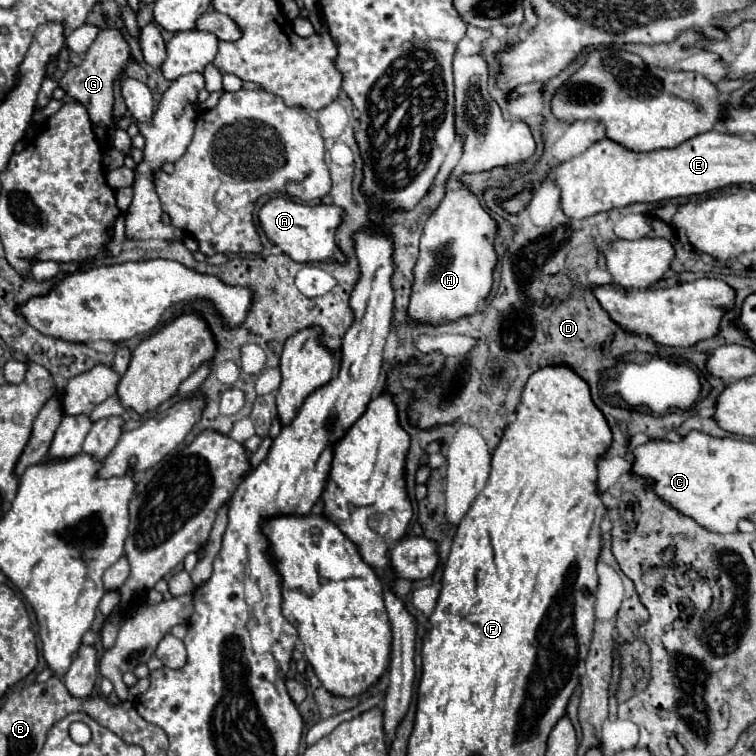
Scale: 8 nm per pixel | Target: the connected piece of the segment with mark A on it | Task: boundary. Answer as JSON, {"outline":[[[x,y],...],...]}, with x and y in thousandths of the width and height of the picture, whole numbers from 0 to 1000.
{"outline":[[[368,261],[368,263],[357,263],[344,276],[344,295],[347,295],[347,303],[354,311],[354,316],[394,348],[455,348],[458,337],[442,321],[442,308],[452,298],[455,284],[458,284],[458,279],[447,271],[399,271],[399,269],[378,266],[378,263]]]}

